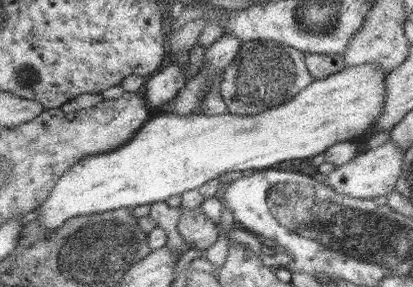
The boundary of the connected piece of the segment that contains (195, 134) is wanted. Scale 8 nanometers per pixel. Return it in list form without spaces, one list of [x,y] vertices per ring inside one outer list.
[[[378,63],[347,66],[329,77],[313,81],[311,86],[305,87],[293,99],[257,115],[235,115],[229,112],[211,116],[169,113],[153,117],[121,147],[86,157],[66,171],[57,180],[49,197],[39,205],[41,210],[37,220],[42,223],[46,232],[50,232],[78,215],[100,214],[122,207],[135,208],[137,205],[166,202],[173,195],[181,196],[185,191],[200,188],[207,181],[217,179],[229,171],[266,170],[289,159],[307,161],[324,153],[328,147],[355,139],[371,129],[371,125],[374,125],[384,111],[387,74]]]

